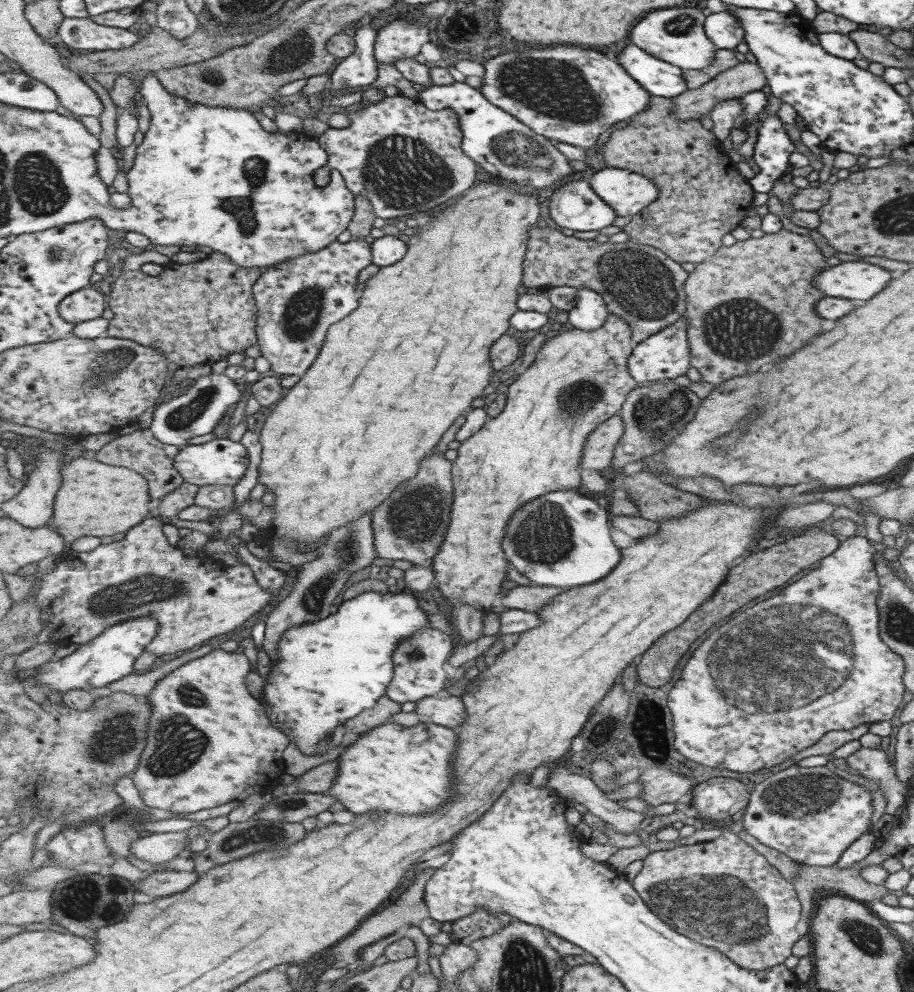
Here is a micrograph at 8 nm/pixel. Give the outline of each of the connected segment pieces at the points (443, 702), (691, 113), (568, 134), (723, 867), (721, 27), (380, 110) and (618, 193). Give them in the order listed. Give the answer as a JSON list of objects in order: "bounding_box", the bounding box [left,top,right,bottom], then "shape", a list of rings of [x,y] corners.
[{"bounding_box":[415,696,467,728],"shape":[[[459,696],[427,697],[416,703],[415,711],[428,722],[457,728],[465,722],[467,710]]]},{"bounding_box":[675,62,766,121],"shape":[[[738,62],[735,66],[716,74],[701,88],[684,92],[675,98],[676,117],[688,121],[709,114],[717,102],[739,99],[743,94],[760,90],[766,78],[755,62]]]},{"bounding_box":[480,44,653,149],"shape":[[[571,44],[509,50],[482,63],[485,78],[480,90],[487,100],[517,116],[531,130],[582,149],[595,146],[597,138],[611,130],[613,124],[633,120],[653,100],[652,94],[619,62]]]},{"bounding_box":[632,828,800,970],"shape":[[[727,828],[710,842],[657,850],[643,860],[643,868],[632,884],[659,917],[693,941],[714,948],[747,970],[766,970],[791,955],[791,946],[800,937],[795,925],[800,919],[800,902],[791,881],[785,880],[765,857],[750,848]]]},{"bounding_box":[705,10,744,50],"shape":[[[728,10],[709,12],[705,20],[705,33],[717,49],[732,50],[744,40],[744,30]]]},{"bounding_box":[315,94,477,218],"shape":[[[403,94],[384,96],[380,102],[363,106],[361,110],[349,110],[350,125],[346,129],[329,127],[318,141],[329,156],[325,168],[315,172],[315,184],[325,186],[330,181],[330,170],[342,172],[346,185],[356,195],[368,198],[379,218],[397,218],[418,212],[427,212],[455,196],[461,196],[477,180],[477,161],[464,150],[464,134],[456,112],[452,109],[434,111],[426,108],[419,98]]]},{"bounding_box":[590,167,659,216],"shape":[[[606,167],[590,178],[593,190],[618,216],[635,216],[659,198],[659,187],[646,176],[623,168]]]}]

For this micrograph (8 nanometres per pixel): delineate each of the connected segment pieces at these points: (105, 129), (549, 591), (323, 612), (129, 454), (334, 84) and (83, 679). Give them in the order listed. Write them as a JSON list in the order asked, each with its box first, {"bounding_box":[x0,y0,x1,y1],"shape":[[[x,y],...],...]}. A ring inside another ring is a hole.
[{"bounding_box":[81,73,121,148],"shape":[[[85,73],[81,76],[81,79],[97,92],[97,96],[101,97],[101,102],[103,102],[105,110],[103,110],[103,116],[99,118],[102,130],[98,134],[98,137],[102,140],[102,146],[113,148],[113,146],[117,146],[118,142],[117,118],[119,118],[121,110],[113,103],[107,89],[103,88],[99,82],[95,81],[94,77]]]},{"bounding_box":[502,584,568,612],"shape":[[[536,584],[511,585],[504,593],[502,607],[536,612],[565,591],[568,591],[568,588]]]},{"bounding_box":[263,514,379,663],"shape":[[[365,514],[359,520],[355,520],[353,524],[347,524],[343,528],[333,529],[323,538],[323,542],[319,542],[319,548],[315,548],[315,550],[319,552],[319,558],[309,564],[306,562],[298,566],[298,580],[295,581],[288,596],[274,606],[266,619],[263,648],[273,663],[280,661],[278,646],[284,632],[291,627],[317,622],[331,616],[331,608],[335,606],[335,600],[345,590],[345,584],[349,582],[349,578],[355,572],[369,568],[379,555],[371,514]]]},{"bounding_box":[95,428,185,508],"shape":[[[140,428],[133,434],[119,435],[116,439],[113,439],[95,453],[95,459],[111,466],[130,468],[142,474],[149,483],[149,492],[152,498],[151,504],[154,508],[157,508],[170,492],[173,492],[185,482],[183,475],[174,467],[175,459],[180,450],[179,446],[161,442],[150,428]]]},{"bounding_box":[330,22,379,94],"shape":[[[365,22],[353,34],[356,40],[355,52],[342,59],[334,68],[330,80],[330,94],[341,94],[359,90],[373,84],[378,77],[379,61],[375,56],[378,31],[373,24]]]},{"bounding_box":[35,616,160,696],"shape":[[[140,616],[125,622],[120,622],[112,628],[106,629],[97,639],[90,643],[78,645],[77,649],[58,661],[46,663],[38,669],[35,675],[36,684],[47,691],[58,692],[61,696],[68,690],[76,688],[101,688],[111,682],[117,682],[125,678],[127,674],[133,674],[133,664],[146,650],[146,646],[153,642],[160,629],[160,621],[150,616]]]}]

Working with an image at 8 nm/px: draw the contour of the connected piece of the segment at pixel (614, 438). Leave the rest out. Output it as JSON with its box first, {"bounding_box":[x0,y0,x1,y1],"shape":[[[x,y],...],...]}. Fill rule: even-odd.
{"bounding_box":[582,414,625,470],"shape":[[[620,414],[600,424],[583,449],[582,469],[605,470],[612,466],[617,444],[625,434],[625,421]]]}

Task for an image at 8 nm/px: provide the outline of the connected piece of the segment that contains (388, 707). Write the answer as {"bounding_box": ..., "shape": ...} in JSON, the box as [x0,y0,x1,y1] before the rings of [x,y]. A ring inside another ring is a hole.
{"bounding_box":[345,696,401,734],"shape":[[[382,696],[380,701],[367,711],[349,720],[345,725],[351,728],[353,734],[359,734],[391,722],[396,714],[401,712],[401,704],[391,700],[389,696]]]}

